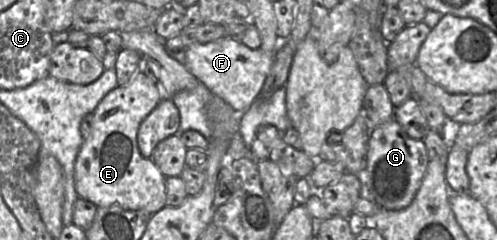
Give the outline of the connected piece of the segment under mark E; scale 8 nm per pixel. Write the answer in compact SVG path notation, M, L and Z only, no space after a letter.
M138 71L132 80L108 92L93 111L91 131L84 139L74 167L78 197L98 207L118 205L125 210L155 214L166 203L166 178L151 158L141 155L137 132L142 120L165 97L159 84Z

